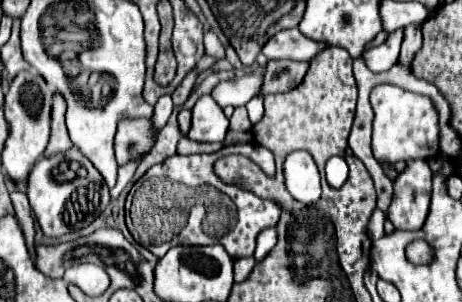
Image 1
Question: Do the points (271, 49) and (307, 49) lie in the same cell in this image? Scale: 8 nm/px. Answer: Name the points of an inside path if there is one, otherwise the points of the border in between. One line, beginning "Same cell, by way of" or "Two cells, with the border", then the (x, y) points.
Same cell, by way of (289, 52)

